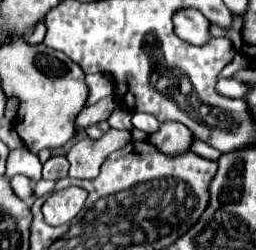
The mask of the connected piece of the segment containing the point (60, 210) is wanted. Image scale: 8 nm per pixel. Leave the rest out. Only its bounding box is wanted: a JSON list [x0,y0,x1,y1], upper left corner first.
[43,186,87,226]

